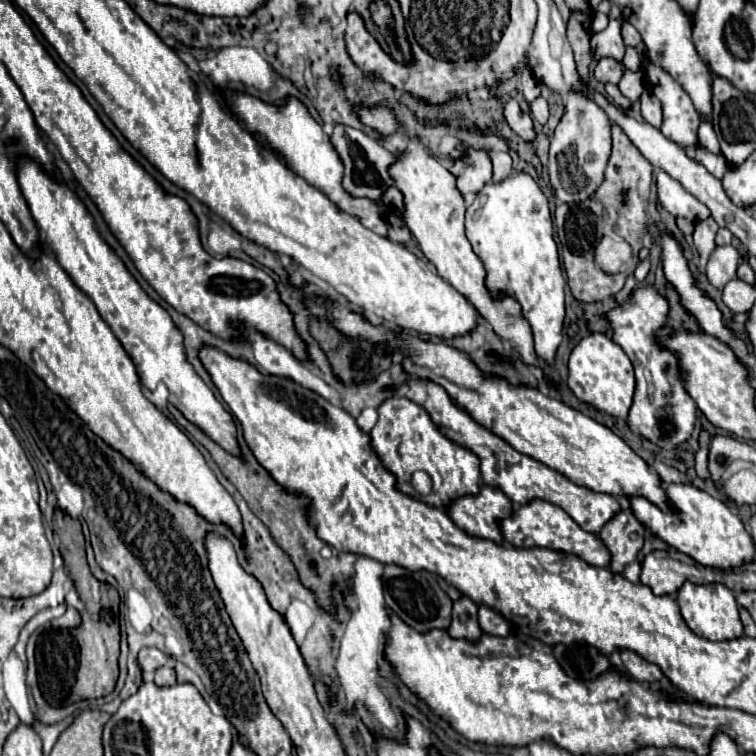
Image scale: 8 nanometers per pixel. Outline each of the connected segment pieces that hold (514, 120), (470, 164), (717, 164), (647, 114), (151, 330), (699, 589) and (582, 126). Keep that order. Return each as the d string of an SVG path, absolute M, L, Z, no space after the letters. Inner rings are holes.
M516 100L506 102L506 106L504 106L504 116L506 116L506 122L510 124L510 128L512 128L522 140L532 142L532 140L536 138L536 132L534 132L534 126L532 126L532 118L530 118L530 114L522 112Z
M470 150L468 156L452 162L448 172L454 174L460 194L478 194L492 180L492 164L486 150Z
M704 146L686 148L686 154L690 154L690 158L698 158L698 162L702 162L706 166L706 170L710 170L710 174L714 174L716 178L722 178L724 172L728 170L728 162L722 156L710 154Z
M646 90L640 96L640 104L642 104L642 118L648 124L652 124L654 128L660 128L660 124L662 124L662 104L660 104L660 100Z
M26 158L18 162L18 182L30 206L30 212L42 232L44 244L48 246L48 250L52 250L56 262L64 268L72 282L94 302L102 320L110 326L114 336L120 340L120 344L136 364L142 384L148 390L156 390L156 384L164 382L170 390L168 400L186 416L186 420L202 428L224 450L238 454L236 426L232 422L232 416L194 372L190 362L186 362L186 352L182 350L182 334L178 334L178 328L174 326L166 310L140 288L140 284L122 264L122 260L100 238L92 216L78 200L78 196L68 186L56 184L46 174L46 170Z
M684 582L678 590L678 606L682 612L682 618L686 620L688 628L702 638L708 640L734 640L742 636L742 622L738 616L738 604L734 600L734 594L730 588L722 584L706 584L696 586L692 582Z
M570 92L566 96L566 110L554 130L550 140L550 160L548 176L554 188L554 194L562 202L582 202L590 198L604 180L604 168L612 150L610 120L602 108L586 100L586 94ZM580 168L580 174L578 174Z

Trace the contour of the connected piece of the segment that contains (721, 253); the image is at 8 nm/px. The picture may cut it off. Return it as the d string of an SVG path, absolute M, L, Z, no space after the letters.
M718 246L708 260L706 276L712 286L722 290L730 280L736 278L736 268L738 268L736 248L734 246Z

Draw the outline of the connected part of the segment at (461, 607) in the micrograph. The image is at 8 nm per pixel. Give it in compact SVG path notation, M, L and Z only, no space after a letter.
M462 596L454 602L448 634L452 638L466 638L470 642L476 642L480 638L482 630L478 626L478 606L468 596Z

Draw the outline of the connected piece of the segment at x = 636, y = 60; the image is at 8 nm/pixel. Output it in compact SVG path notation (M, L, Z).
M628 46L626 48L626 54L624 54L624 60L622 60L622 64L628 68L628 70L638 70L640 68L640 56L638 56L638 52L632 48L632 46Z

